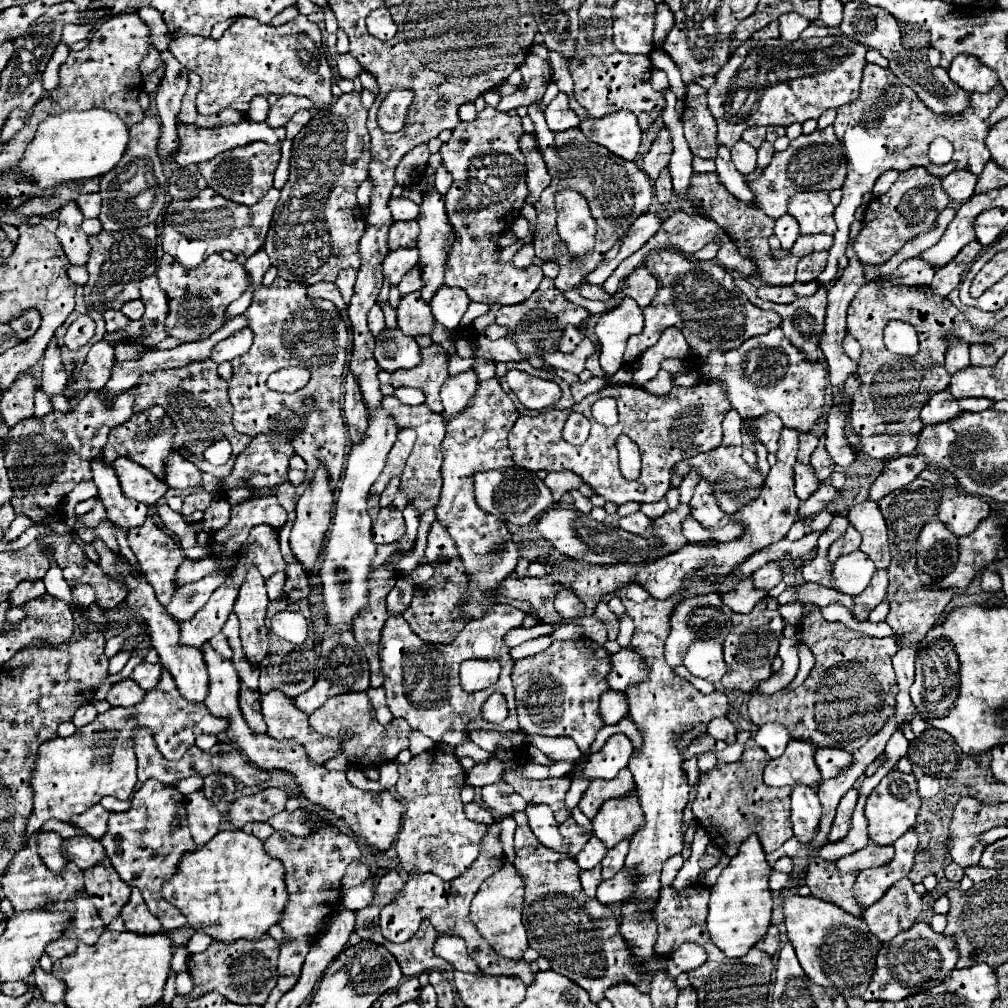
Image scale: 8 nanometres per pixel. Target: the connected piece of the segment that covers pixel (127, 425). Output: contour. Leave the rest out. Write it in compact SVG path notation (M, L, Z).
M155 404L155 406L147 408L145 412L133 414L127 422L115 426L109 432L109 440L103 448L103 456L105 456L105 460L109 460L109 464L113 464L115 458L125 456L125 458L145 466L151 474L157 476L159 482L165 482L165 460L175 450L175 446L173 446L175 434L177 434L177 428L175 428L173 420L169 418L169 414L161 406Z

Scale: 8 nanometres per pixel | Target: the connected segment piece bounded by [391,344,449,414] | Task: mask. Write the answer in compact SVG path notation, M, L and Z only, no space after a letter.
M431 344L429 348L421 348L421 364L409 370L397 370L393 372L391 386L393 388L419 388L425 394L425 406L429 406L431 412L441 414L443 406L439 400L439 388L449 378L447 372L447 358L445 350L439 344Z

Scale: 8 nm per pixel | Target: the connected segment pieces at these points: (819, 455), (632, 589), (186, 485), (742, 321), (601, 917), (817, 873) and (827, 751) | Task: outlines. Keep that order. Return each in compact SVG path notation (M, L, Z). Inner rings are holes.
M821 436L821 440L819 440L819 446L815 448L815 452L811 454L811 466L815 468L815 474L817 474L817 478L819 478L821 482L825 482L825 480L831 476L833 468L835 468L829 452L825 450L825 438L823 438L823 436Z
M631 582L631 584L627 586L625 594L627 594L629 598L633 598L635 602L643 602L643 600L647 600L647 598L649 598L649 592L647 592L641 584L637 584L637 582Z
M173 452L173 456L169 456L167 460L167 484L171 488L183 490L183 492L191 492L197 490L201 486L201 472L197 466L193 466L193 462L189 462L187 458L183 458L179 452Z
M653 252L653 256L645 260L645 266L655 270L661 292L657 292L653 304L643 310L643 332L663 332L669 326L677 326L691 346L691 354L687 356L689 370L699 370L713 350L733 350L751 336L765 334L779 326L779 316L749 304L747 296L733 284L731 272L715 260L691 262L679 256L679 252Z
M573 816L559 824L559 832L565 838L573 838L569 852L557 852L543 846L529 826L519 826L515 830L513 864L525 880L523 924L527 928L529 948L547 958L551 970L567 976L583 990L587 990L593 1002L601 1002L605 998L605 990L619 982L629 982L647 994L657 974L657 956L641 964L633 962L633 946L623 938L619 930L619 918L613 908L601 904L599 900L587 898L581 888L581 868L577 868L575 856L587 844L589 834L575 822Z
M813 858L805 876L805 884L811 888L811 896L821 898L825 902L837 904L849 914L861 916L863 910L859 904L855 904L851 896L851 886L855 882L857 874L839 874L835 868L835 862L829 860L817 860Z
M817 748L815 762L823 780L829 780L829 778L839 776L845 768L849 768L851 754L837 748Z

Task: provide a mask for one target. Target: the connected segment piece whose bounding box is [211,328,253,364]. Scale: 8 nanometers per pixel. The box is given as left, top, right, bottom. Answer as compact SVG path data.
M243 328L235 334L231 334L229 338L225 338L223 342L217 344L217 348L213 348L213 360L217 364L225 362L225 360L233 360L237 356L243 356L253 344L253 330L251 328Z

